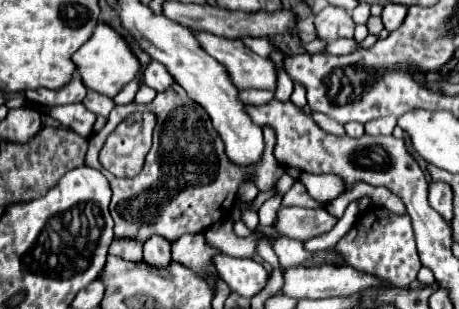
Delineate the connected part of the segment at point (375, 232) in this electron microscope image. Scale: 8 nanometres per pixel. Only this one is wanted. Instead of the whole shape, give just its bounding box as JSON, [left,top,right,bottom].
[335,208,421,288]

